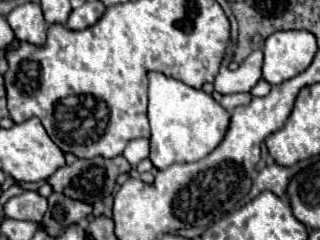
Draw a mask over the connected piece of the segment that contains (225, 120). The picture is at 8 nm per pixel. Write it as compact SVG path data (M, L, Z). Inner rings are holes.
M148 73L148 121L150 125L150 161L156 169L166 169L174 163L192 163L204 159L218 143L230 123L230 113L220 107L208 93L184 85L163 73Z

